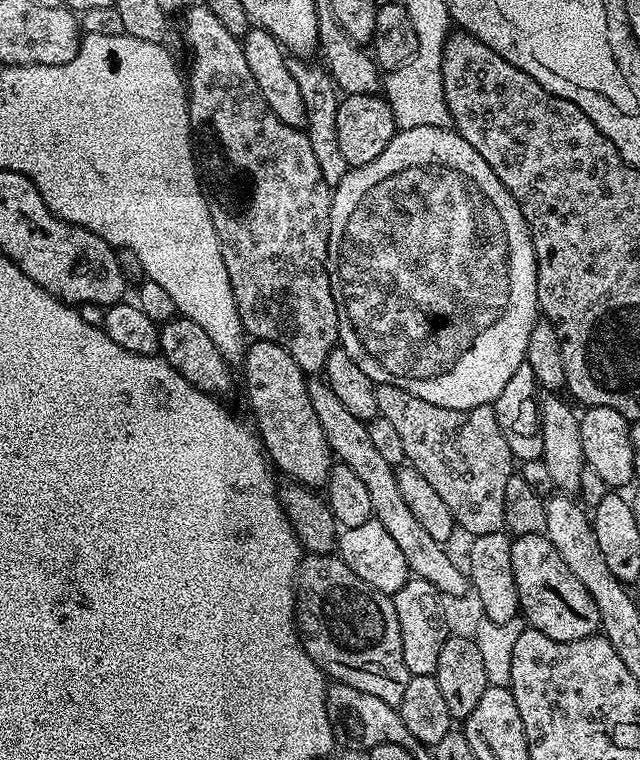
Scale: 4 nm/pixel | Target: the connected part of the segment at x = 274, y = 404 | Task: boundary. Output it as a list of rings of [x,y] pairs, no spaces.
[[[252,340],[247,345],[243,364],[244,392],[256,415],[254,428],[269,461],[277,469],[280,467],[289,476],[289,481],[308,489],[323,489],[328,483],[334,457],[326,442],[326,434],[322,434],[318,414],[314,414],[314,406],[310,406],[306,373],[293,356],[282,350],[282,346],[265,340]]]

